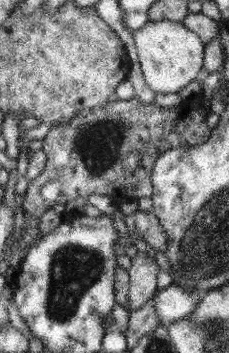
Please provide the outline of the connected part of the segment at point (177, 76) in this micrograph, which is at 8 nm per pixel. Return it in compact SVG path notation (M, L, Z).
M169 19L149 21L134 32L139 64L145 82L155 93L177 93L196 80L203 67L205 44L182 23Z

